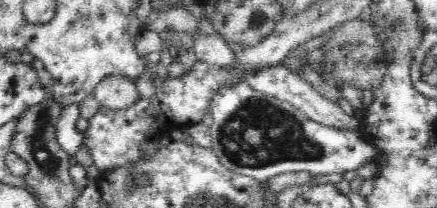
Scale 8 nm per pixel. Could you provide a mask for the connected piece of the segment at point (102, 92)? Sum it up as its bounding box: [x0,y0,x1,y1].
[92,76,140,111]

